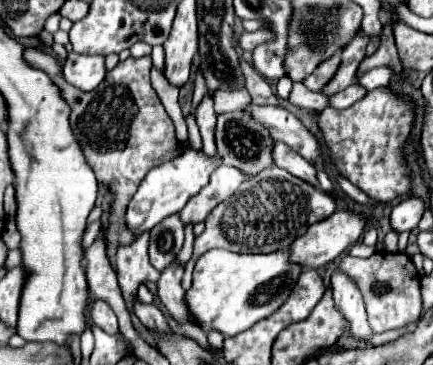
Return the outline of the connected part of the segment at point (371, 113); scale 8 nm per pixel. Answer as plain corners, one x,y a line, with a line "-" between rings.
376,88
346,110
326,108
320,114
318,126
328,148
332,150
332,158
340,174
362,188
368,196
380,202
390,202
398,196
408,194
410,190
410,178
408,168
402,162
402,150
404,142
410,136
412,120
412,100
394,94
390,88

